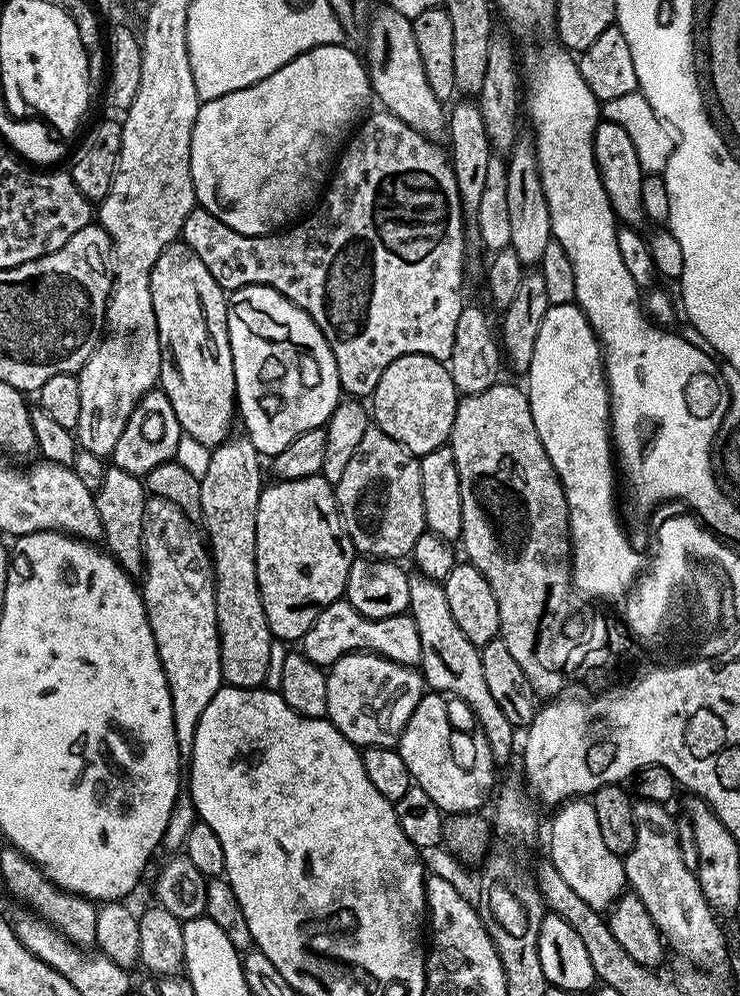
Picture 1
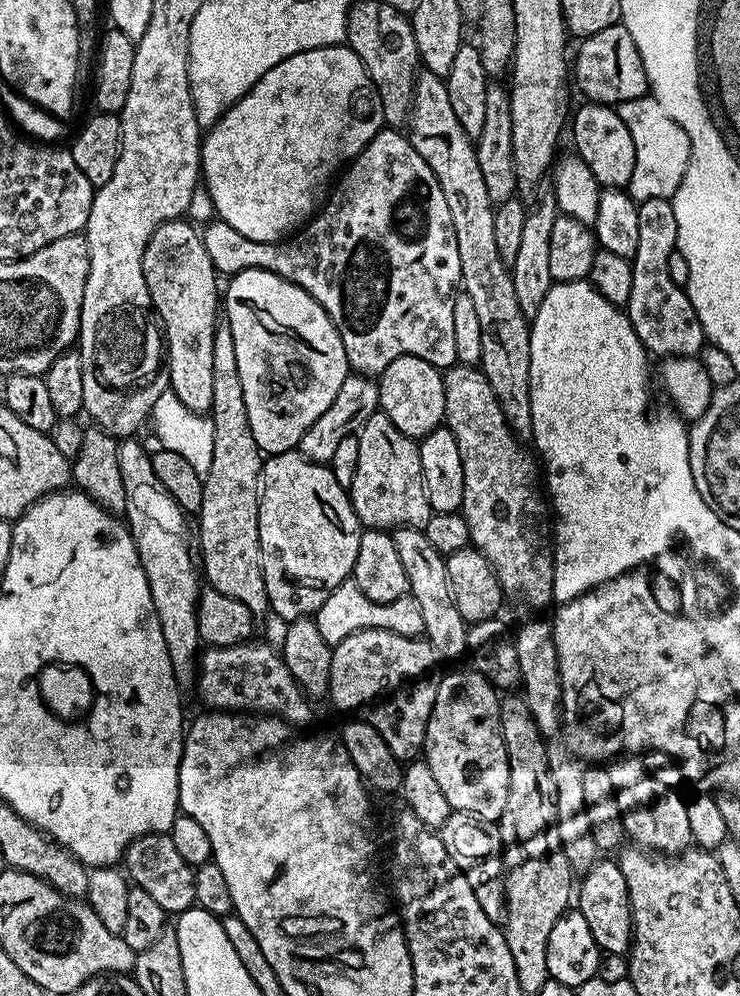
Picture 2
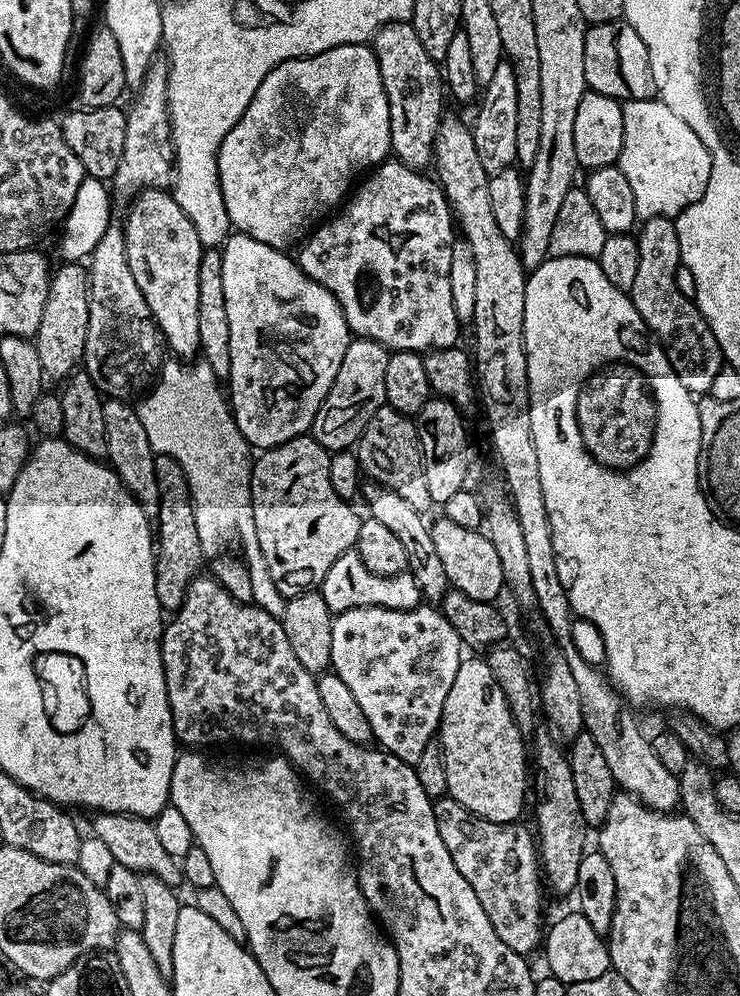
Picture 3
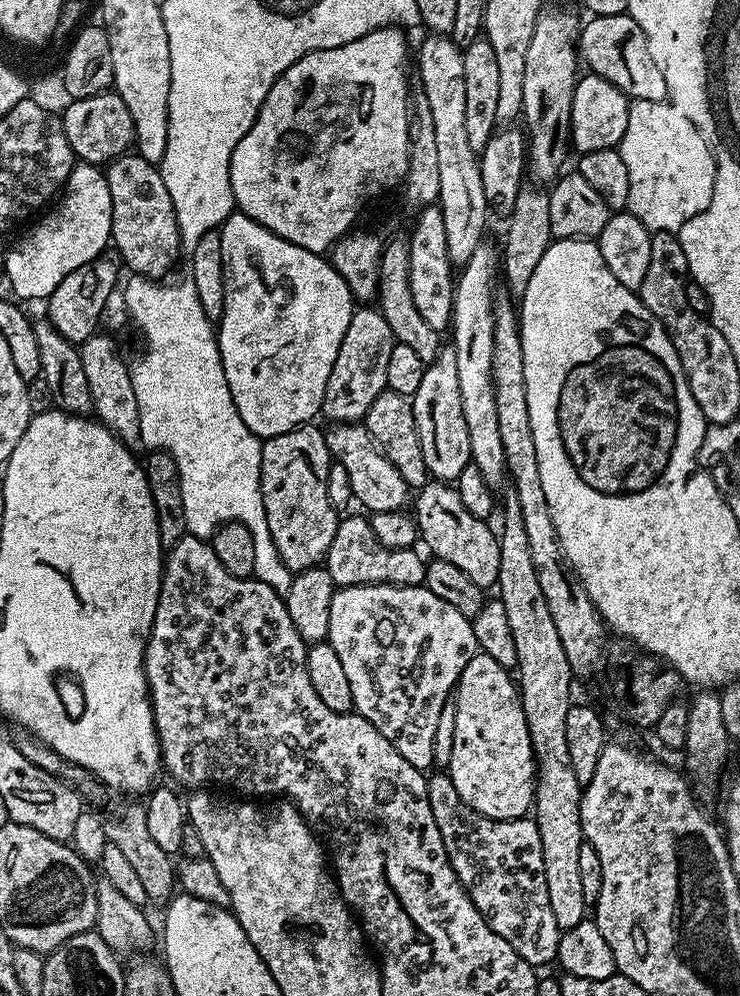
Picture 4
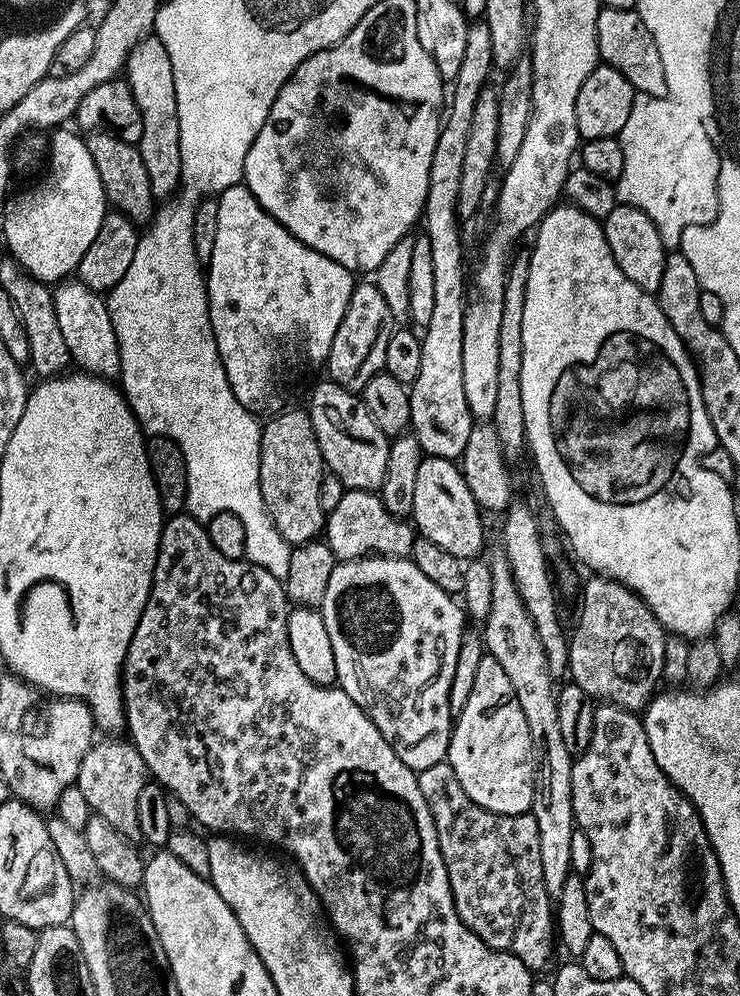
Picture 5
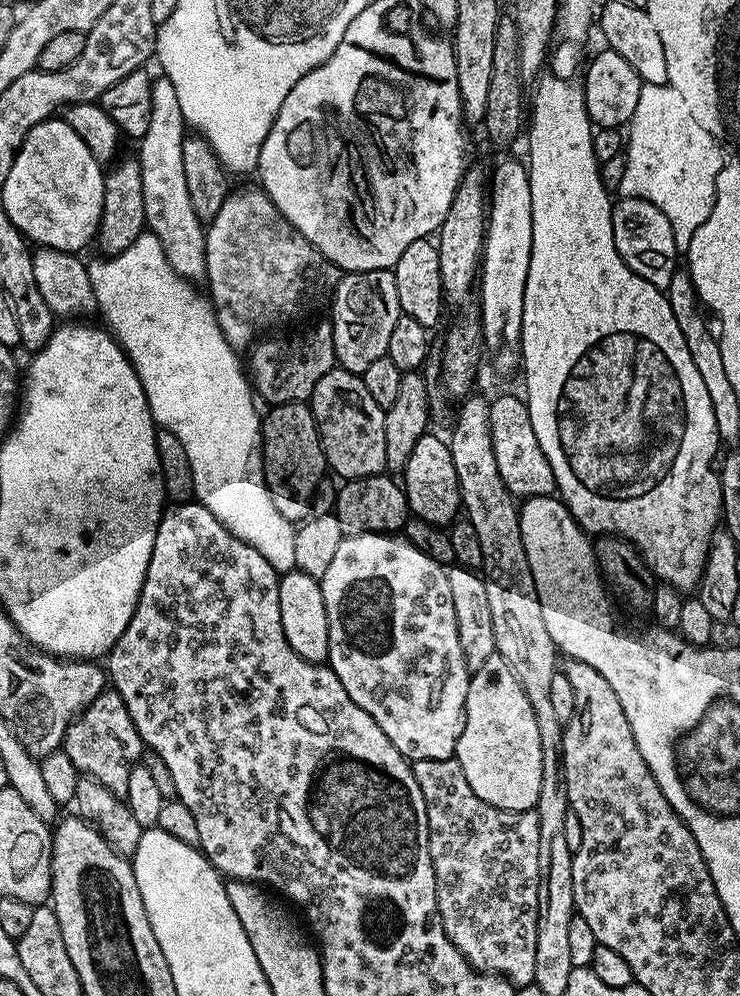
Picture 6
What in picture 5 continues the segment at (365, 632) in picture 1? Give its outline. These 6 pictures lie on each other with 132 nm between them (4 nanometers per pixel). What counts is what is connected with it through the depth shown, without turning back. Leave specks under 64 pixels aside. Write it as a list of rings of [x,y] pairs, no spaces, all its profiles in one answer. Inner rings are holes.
[[[361,488],[345,491],[342,502],[327,513],[322,533],[337,561],[360,560],[364,556],[411,557],[417,535],[415,527],[407,519],[386,510],[376,492],[364,492]]]

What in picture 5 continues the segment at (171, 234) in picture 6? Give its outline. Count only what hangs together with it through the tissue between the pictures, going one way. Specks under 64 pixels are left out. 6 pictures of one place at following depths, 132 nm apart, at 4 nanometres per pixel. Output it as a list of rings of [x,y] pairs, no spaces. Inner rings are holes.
[[[145,38],[137,42],[134,50],[130,50],[126,65],[126,79],[134,94],[134,102],[138,102],[138,110],[142,110],[142,138],[138,145],[142,154],[142,162],[146,162],[146,174],[150,177],[150,190],[157,198],[168,198],[180,187],[180,127],[178,126],[178,98],[174,90],[174,66],[170,66],[170,54],[166,54],[166,46],[155,38]]]

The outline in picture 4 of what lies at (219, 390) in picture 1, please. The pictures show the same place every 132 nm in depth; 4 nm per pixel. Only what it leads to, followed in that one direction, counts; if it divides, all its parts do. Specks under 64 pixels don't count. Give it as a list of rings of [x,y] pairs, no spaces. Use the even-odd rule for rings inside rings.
[[[125,154],[107,165],[104,177],[112,203],[111,243],[120,251],[119,259],[128,263],[129,273],[145,278],[167,277],[168,267],[182,249],[174,202],[170,202],[170,190],[162,182],[159,167],[139,154]]]

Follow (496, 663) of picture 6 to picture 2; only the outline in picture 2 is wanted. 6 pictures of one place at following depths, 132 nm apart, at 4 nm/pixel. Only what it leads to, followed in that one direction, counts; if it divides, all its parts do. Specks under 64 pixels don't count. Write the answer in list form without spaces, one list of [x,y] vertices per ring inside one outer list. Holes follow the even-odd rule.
[[[474,670],[467,671],[439,677],[434,710],[424,735],[422,760],[428,764],[452,810],[470,812],[481,820],[496,822],[506,807],[506,793],[510,791],[510,762],[506,754],[506,742],[502,742],[500,696],[497,688],[485,676]]]

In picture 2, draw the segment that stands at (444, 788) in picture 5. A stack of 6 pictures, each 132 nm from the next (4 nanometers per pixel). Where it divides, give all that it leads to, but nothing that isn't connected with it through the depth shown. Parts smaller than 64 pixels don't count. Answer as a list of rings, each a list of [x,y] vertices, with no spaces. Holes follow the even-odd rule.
[[[452,810],[445,824],[438,830],[444,843],[444,849],[454,862],[461,874],[470,882],[474,890],[474,898],[478,898],[478,906],[486,910],[486,918],[497,922],[504,918],[504,889],[502,887],[502,873],[504,871],[504,857],[500,847],[500,830],[495,823],[481,820],[470,812]]]

